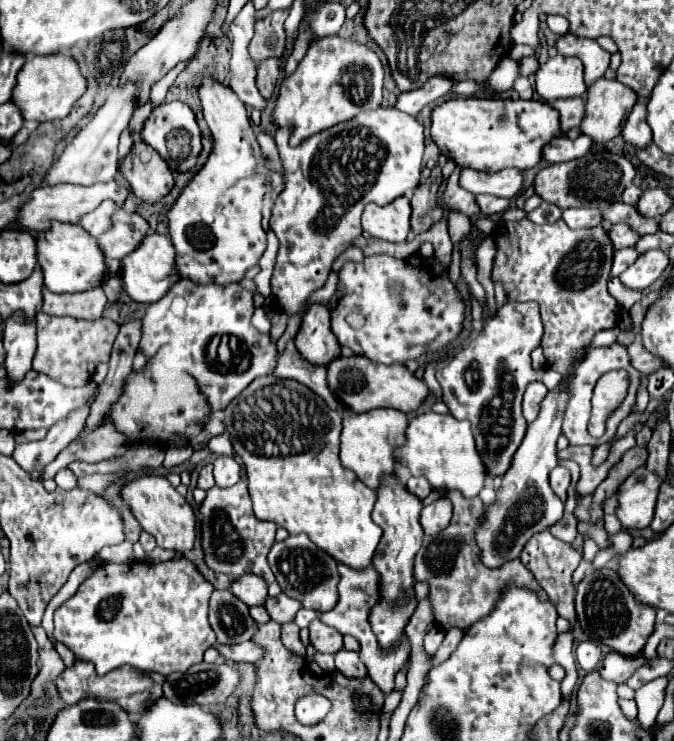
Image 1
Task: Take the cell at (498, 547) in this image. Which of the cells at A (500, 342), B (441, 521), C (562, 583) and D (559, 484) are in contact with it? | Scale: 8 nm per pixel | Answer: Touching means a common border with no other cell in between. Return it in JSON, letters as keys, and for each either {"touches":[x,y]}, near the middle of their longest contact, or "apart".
{"A":{"touches":[516,449]},"B":"apart","C":{"touches":[530,538]},"D":{"touches":[552,487]}}

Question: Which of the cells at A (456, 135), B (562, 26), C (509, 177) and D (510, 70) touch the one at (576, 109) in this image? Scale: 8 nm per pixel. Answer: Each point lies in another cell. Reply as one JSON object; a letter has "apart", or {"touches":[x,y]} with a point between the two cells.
{"A":{"touches":[559,118]},"B":"apart","C":"apart","D":"apart"}

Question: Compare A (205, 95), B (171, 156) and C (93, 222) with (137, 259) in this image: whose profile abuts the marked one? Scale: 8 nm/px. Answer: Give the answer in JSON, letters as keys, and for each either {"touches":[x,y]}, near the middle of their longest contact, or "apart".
{"A":{"touches":[175,258]},"B":"apart","C":"apart"}

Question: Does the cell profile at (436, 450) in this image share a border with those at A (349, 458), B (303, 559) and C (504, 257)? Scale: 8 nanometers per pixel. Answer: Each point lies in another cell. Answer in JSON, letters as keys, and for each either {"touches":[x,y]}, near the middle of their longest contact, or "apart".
{"A":{"touches":[401,446]},"B":"apart","C":"apart"}

